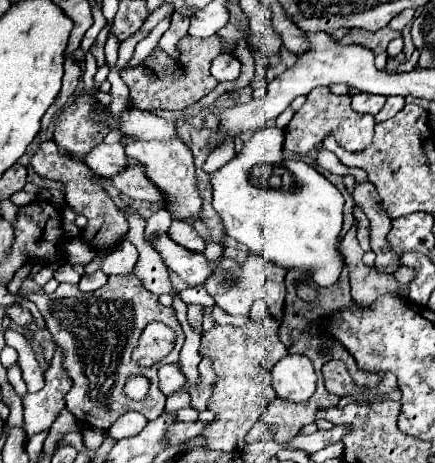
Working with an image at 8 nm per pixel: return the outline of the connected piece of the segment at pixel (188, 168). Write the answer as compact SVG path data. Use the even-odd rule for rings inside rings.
M170 138L164 142L158 142L158 140L130 142L130 144L126 144L126 158L130 162L138 162L144 166L146 178L162 192L164 208L172 214L174 220L180 220L180 218L176 218L178 212L186 212L192 216L192 220L200 220L202 198L196 188L194 160L192 160L192 152L186 142L182 142L180 138Z

